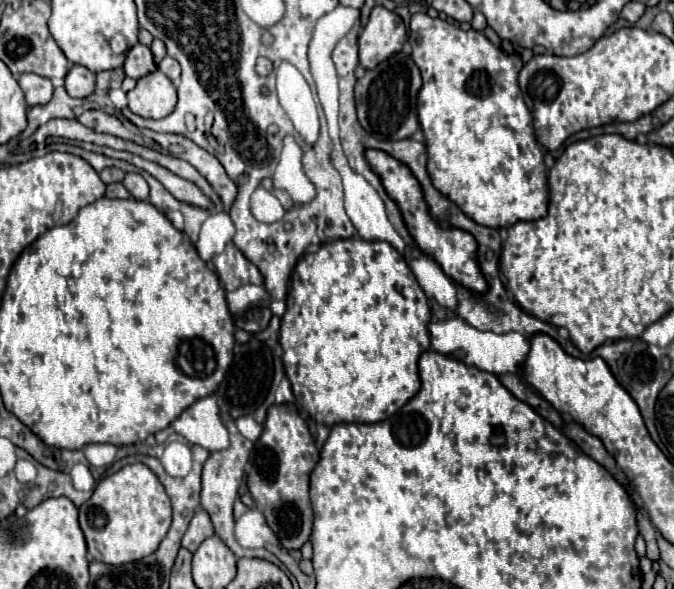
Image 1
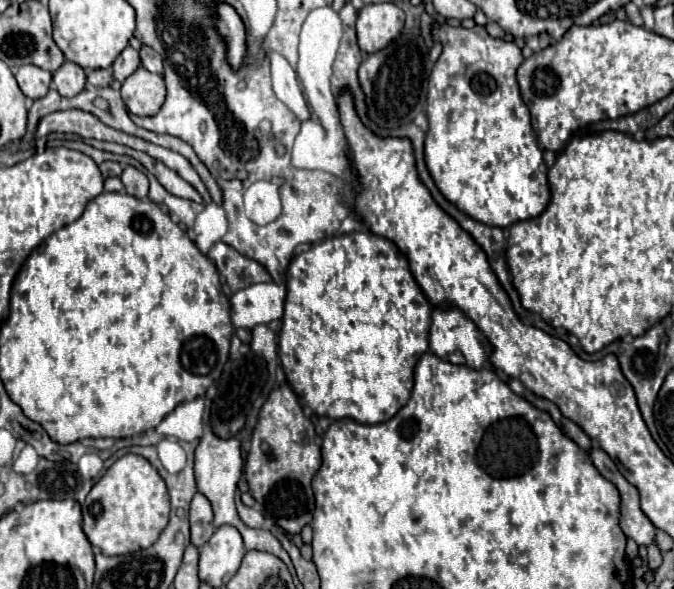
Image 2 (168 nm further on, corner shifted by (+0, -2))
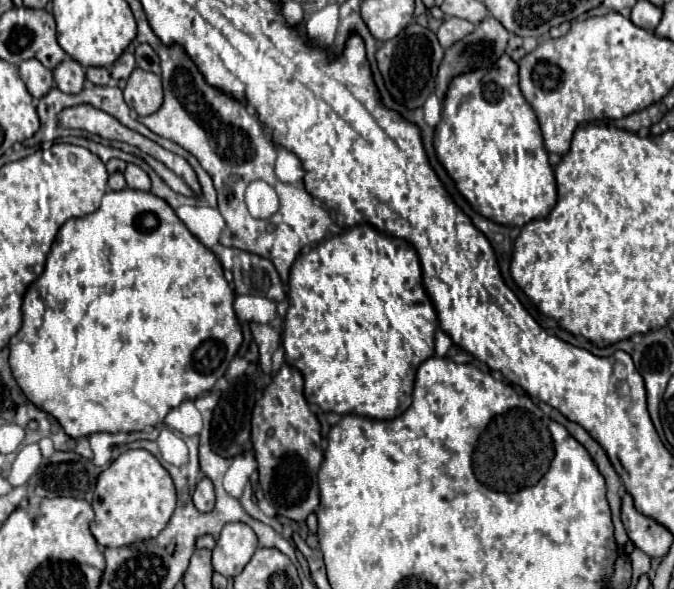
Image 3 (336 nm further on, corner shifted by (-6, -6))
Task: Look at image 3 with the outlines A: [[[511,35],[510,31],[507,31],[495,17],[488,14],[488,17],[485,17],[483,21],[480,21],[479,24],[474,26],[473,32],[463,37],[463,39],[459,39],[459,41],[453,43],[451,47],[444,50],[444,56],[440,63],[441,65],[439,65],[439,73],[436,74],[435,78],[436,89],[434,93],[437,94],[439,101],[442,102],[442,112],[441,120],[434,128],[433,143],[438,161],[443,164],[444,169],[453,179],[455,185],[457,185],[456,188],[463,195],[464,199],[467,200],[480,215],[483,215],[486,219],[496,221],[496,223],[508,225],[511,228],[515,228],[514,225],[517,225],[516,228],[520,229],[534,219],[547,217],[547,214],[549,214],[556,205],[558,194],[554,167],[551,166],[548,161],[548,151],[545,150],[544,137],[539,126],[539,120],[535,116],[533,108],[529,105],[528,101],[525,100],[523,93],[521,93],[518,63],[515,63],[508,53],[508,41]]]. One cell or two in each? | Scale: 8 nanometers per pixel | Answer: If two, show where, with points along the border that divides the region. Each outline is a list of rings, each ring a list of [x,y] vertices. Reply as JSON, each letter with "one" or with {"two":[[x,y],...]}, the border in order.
{"A":{"two":[[507,53],[503,54],[488,68],[479,68],[455,76],[449,82],[442,101]]}}

